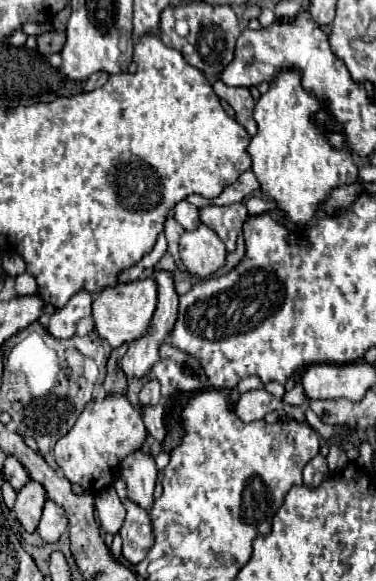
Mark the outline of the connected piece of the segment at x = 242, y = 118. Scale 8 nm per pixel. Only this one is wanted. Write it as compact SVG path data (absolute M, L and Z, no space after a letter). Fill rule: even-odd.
M215 81L213 83L213 91L217 93L217 97L225 99L233 107L237 123L243 125L247 129L247 133L253 137L257 133L257 123L253 119L255 101L253 101L249 89L247 87L227 87L225 83Z

